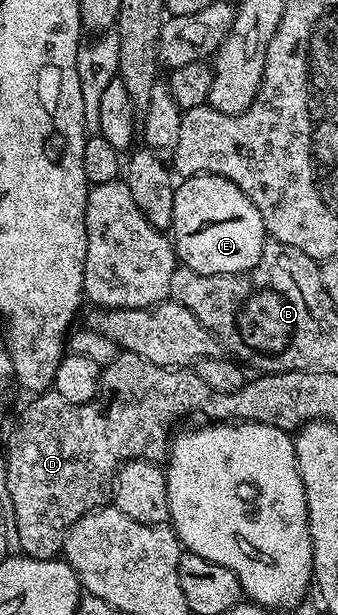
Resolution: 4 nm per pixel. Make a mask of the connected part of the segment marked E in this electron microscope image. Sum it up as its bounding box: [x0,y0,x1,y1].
[172,176,268,276]

